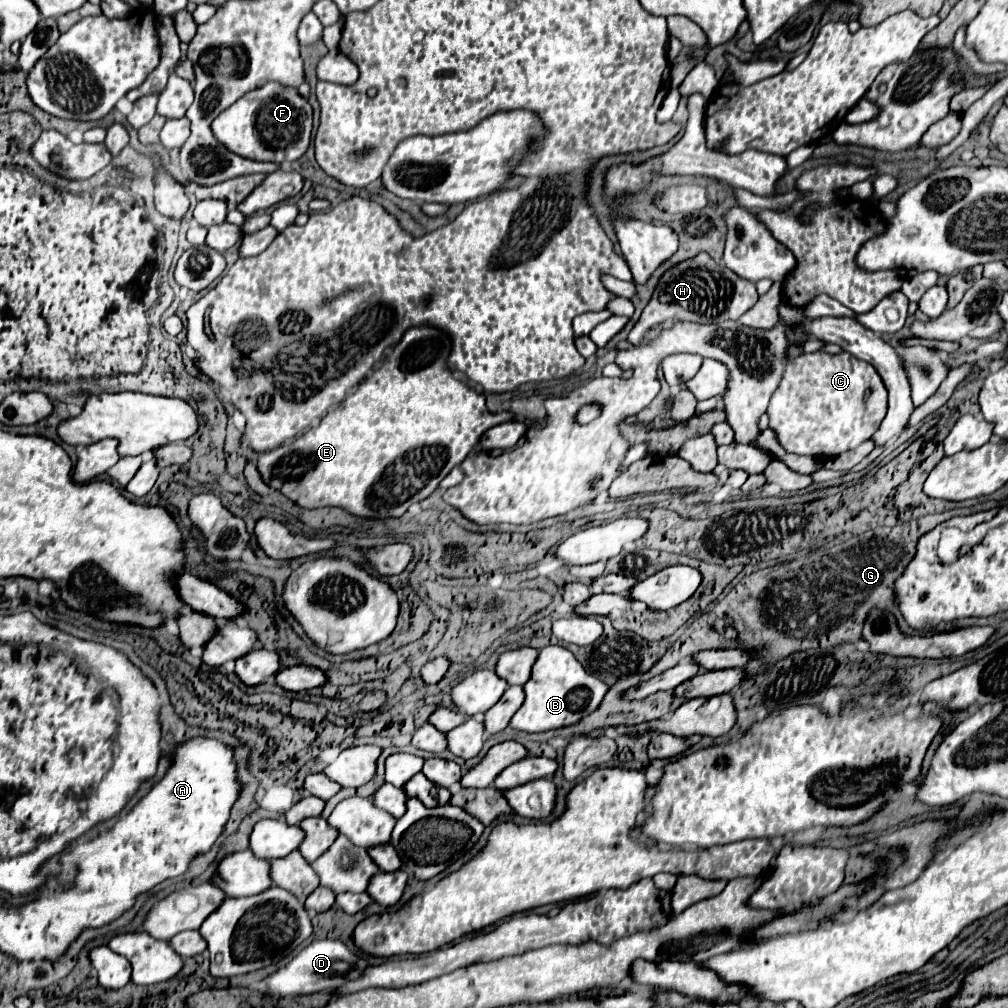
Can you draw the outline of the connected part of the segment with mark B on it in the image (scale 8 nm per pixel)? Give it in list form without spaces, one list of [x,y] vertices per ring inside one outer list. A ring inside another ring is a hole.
[[[546,646],[538,652],[538,658],[532,666],[532,676],[522,688],[526,700],[522,708],[512,716],[510,726],[524,732],[542,732],[574,724],[596,710],[608,690],[602,680],[588,674],[584,666],[574,658],[574,654],[562,646]]]

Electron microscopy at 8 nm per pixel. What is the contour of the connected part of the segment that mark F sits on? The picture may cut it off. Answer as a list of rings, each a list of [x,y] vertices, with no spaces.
[[[268,82],[262,88],[250,90],[244,94],[238,102],[234,102],[230,108],[226,108],[214,122],[212,122],[212,134],[214,138],[226,146],[230,152],[250,158],[250,160],[262,160],[262,162],[294,162],[306,152],[306,138],[310,138],[312,132],[312,106],[306,98],[298,94],[296,88],[284,86],[280,82]]]

